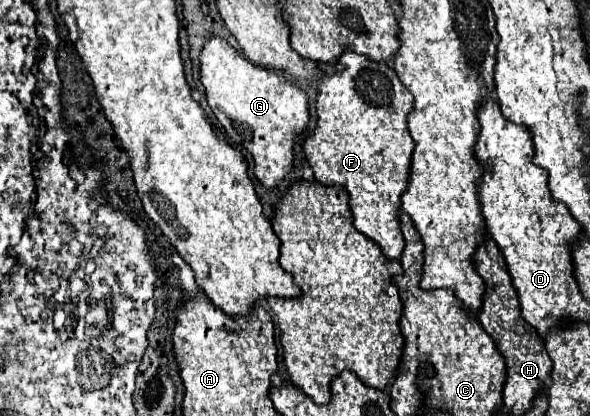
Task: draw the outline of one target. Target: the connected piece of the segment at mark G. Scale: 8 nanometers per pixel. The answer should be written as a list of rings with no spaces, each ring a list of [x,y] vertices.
[[[210,38],[200,54],[206,98],[226,134],[242,144],[254,158],[254,174],[266,190],[284,184],[294,166],[294,146],[310,122],[308,96],[284,74],[260,68],[242,58],[228,42]]]

